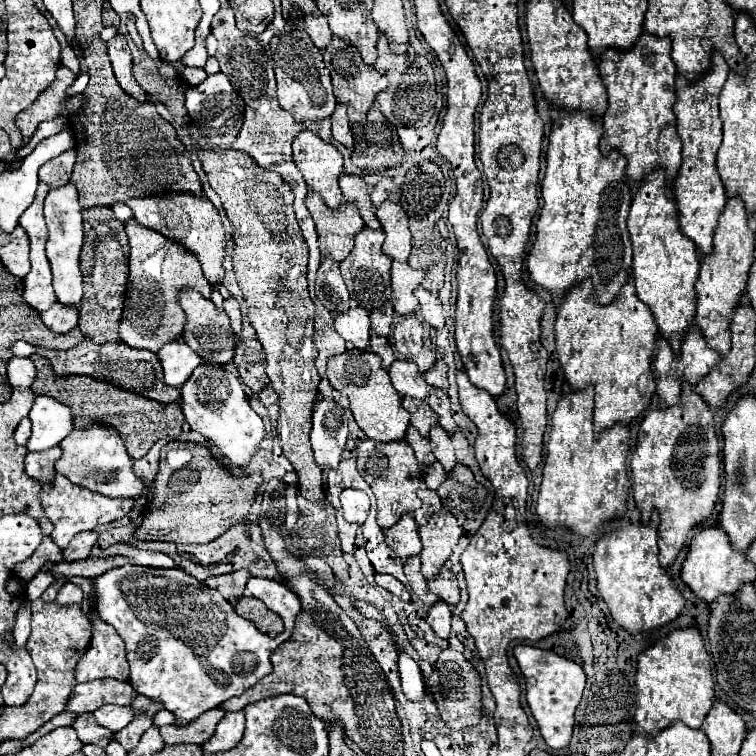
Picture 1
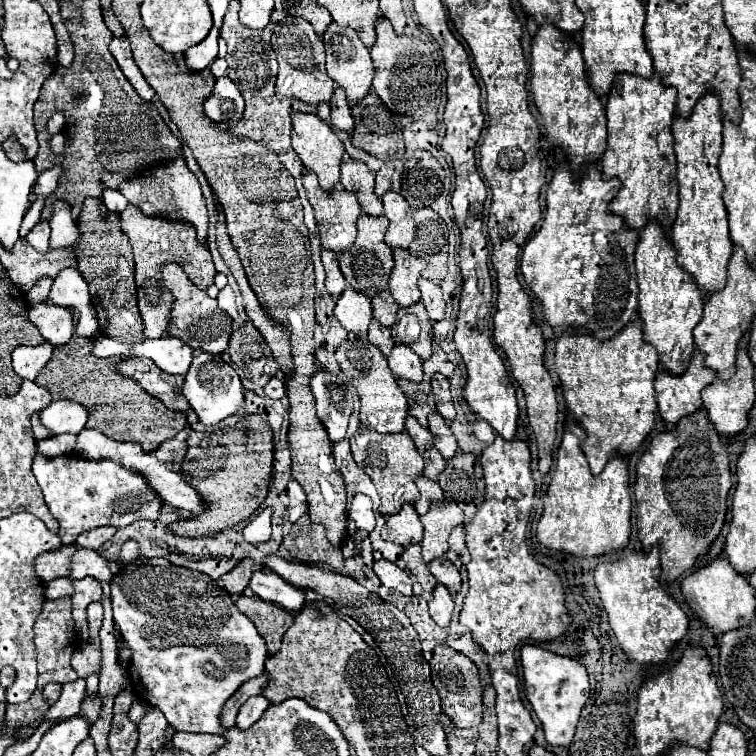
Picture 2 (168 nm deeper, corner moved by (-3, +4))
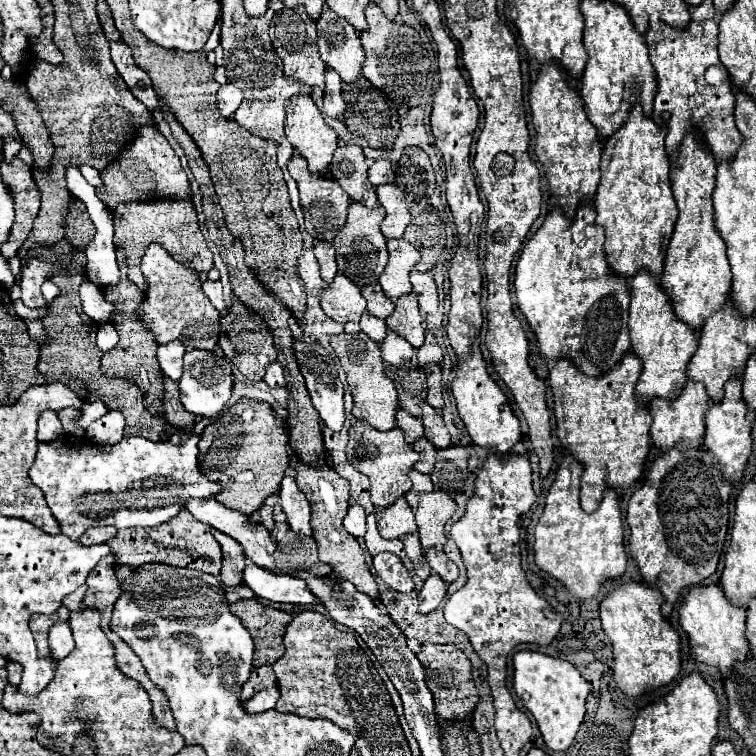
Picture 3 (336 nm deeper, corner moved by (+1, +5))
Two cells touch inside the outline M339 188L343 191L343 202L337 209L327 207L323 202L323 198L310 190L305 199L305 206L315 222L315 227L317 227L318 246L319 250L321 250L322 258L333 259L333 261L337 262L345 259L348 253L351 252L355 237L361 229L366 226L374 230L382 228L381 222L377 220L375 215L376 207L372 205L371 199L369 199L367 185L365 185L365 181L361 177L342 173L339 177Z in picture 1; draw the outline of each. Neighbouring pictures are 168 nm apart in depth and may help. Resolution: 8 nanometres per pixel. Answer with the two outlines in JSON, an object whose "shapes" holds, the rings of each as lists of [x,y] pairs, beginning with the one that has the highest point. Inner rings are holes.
{"shapes":[[[[342,173],[339,177],[339,188],[343,191],[343,201],[357,206],[361,218],[363,218],[365,225],[369,229],[376,230],[382,228],[381,222],[377,220],[375,215],[376,207],[372,205],[371,199],[369,199],[367,185],[365,185],[365,181],[361,177]]],[[[309,190],[305,206],[315,222],[322,258],[340,262],[354,246],[357,233],[366,227],[357,206],[346,201],[337,209],[325,205],[319,194]]]]}

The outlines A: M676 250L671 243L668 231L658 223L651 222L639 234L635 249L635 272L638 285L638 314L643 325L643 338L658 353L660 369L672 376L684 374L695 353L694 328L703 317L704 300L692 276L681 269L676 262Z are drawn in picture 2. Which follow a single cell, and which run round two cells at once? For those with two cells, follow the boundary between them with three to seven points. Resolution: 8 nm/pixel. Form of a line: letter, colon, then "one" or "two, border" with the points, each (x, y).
A: one

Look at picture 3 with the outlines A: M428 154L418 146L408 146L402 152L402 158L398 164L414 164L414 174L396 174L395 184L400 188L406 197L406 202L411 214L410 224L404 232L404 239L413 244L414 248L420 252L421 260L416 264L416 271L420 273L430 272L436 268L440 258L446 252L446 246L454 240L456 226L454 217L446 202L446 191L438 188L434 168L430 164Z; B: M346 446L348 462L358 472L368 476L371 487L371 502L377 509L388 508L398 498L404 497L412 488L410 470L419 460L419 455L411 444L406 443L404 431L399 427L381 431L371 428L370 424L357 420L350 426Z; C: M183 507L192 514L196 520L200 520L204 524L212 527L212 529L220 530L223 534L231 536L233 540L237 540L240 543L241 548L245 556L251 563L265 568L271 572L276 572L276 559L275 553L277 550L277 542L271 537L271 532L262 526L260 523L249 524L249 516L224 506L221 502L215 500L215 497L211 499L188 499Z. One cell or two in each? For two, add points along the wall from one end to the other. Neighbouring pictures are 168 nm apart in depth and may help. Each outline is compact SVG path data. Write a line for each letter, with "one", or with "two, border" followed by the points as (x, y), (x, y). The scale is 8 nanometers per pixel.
A: one
B: one
C: one

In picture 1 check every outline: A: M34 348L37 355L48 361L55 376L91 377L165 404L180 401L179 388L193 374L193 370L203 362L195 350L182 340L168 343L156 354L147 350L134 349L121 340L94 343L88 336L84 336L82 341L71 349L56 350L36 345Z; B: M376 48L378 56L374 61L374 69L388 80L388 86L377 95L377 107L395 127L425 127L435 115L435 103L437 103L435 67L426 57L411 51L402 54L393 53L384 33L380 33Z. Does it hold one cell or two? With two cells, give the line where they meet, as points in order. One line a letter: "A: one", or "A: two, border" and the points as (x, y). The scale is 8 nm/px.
A: two, border (156, 353), (162, 366), (163, 380), (167, 384), (178, 388)
B: one

